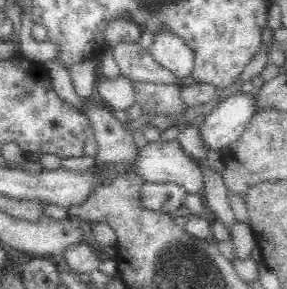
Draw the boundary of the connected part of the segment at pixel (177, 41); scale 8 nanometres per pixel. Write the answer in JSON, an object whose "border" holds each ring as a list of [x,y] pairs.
{"border":[[[159,32],[154,39],[154,44],[149,50],[152,59],[158,66],[170,71],[176,80],[190,76],[194,66],[194,54],[178,36]]]}

